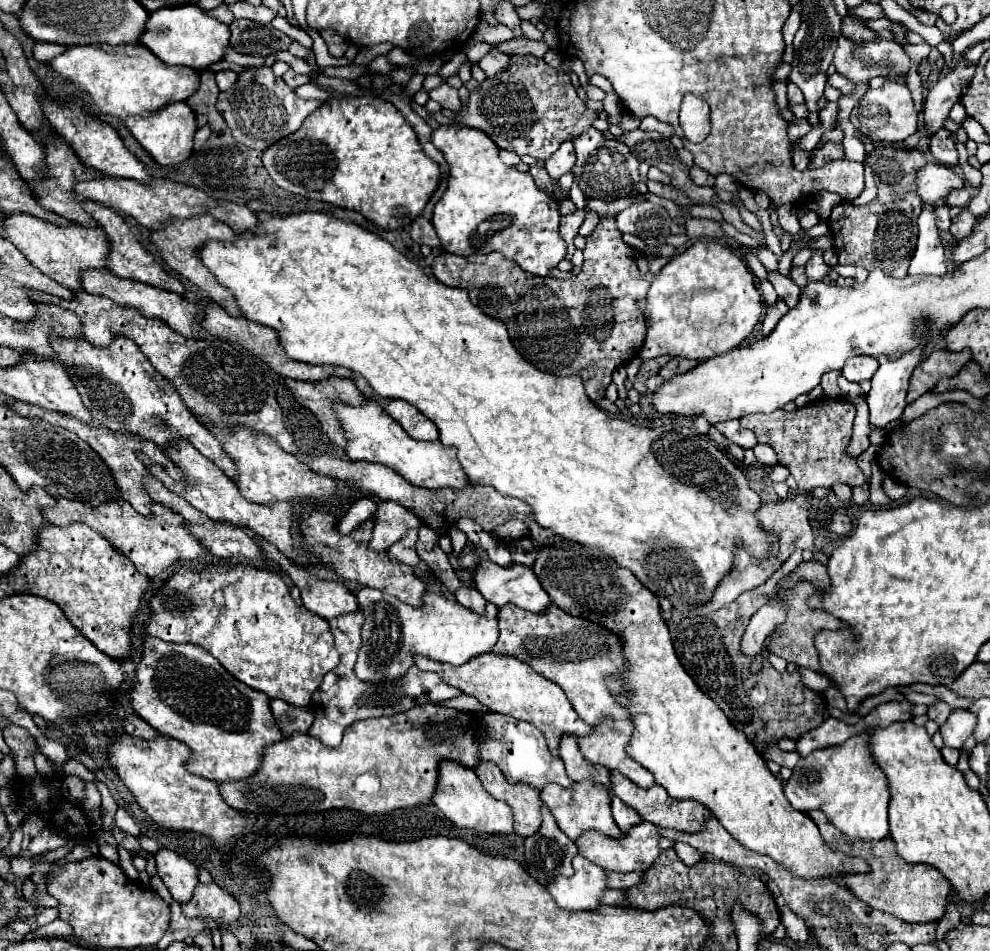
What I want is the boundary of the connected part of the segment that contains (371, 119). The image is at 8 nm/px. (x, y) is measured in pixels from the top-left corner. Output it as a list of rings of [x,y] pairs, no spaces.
[[[331,96],[303,120],[303,126],[297,132],[271,144],[263,152],[261,160],[279,188],[311,200],[331,202],[335,206],[361,212],[367,220],[385,230],[409,226],[423,212],[439,184],[439,164],[421,150],[411,124],[391,102],[375,96]]]

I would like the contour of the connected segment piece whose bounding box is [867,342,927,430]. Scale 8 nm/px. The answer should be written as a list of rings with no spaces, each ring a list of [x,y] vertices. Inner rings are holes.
[[[927,342],[919,344],[917,348],[913,348],[907,354],[901,354],[899,358],[889,358],[883,356],[879,358],[879,370],[875,372],[875,376],[871,378],[871,390],[867,394],[867,406],[869,406],[869,422],[873,428],[883,430],[889,422],[895,422],[901,418],[907,402],[905,402],[905,394],[907,394],[907,386],[909,386],[909,378],[911,372],[915,370],[915,366],[923,360],[923,348]]]

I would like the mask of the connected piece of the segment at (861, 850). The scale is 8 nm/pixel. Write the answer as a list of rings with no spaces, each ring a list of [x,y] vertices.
[[[887,836],[883,840],[857,840],[855,844],[839,844],[835,850],[861,856],[869,864],[867,874],[845,874],[843,882],[867,906],[903,918],[905,922],[937,922],[945,914],[947,894],[951,890],[947,878],[927,864],[909,864],[895,852],[895,842]]]

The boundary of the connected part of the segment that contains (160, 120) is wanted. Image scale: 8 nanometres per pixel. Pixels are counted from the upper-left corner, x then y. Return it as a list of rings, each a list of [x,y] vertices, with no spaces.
[[[179,102],[179,104],[169,104],[169,106],[161,108],[159,112],[145,116],[145,118],[143,116],[131,116],[125,120],[125,126],[135,136],[135,140],[159,164],[171,166],[171,164],[179,164],[179,162],[189,158],[189,154],[193,150],[193,134],[197,130],[197,120],[195,120],[195,112],[191,108],[187,108],[185,102]]]

